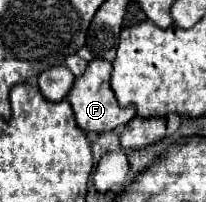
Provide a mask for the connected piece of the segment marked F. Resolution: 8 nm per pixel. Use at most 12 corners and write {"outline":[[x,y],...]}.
{"outline":[[89,62],[67,100],[85,132],[111,132],[135,118],[109,86],[111,64]]}

